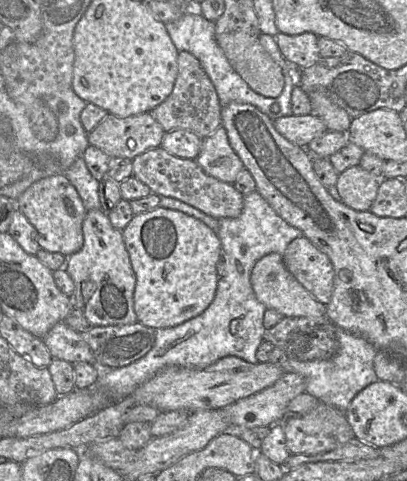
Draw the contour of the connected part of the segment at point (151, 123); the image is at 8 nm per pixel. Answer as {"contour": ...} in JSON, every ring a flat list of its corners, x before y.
{"contour":[[150,113,120,118,108,114,88,133,91,146,110,158,133,160,161,145,166,132]]}

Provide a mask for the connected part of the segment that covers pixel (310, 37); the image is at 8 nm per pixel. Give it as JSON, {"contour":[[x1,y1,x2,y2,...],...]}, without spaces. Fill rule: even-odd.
{"contour":[[279,32,275,39,284,58,298,69,309,67,321,58,318,36,312,32,298,35]]}

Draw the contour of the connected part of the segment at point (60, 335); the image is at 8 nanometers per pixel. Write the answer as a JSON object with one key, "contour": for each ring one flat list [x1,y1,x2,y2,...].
{"contour":[[64,322,56,323,43,337,43,342,53,358,73,365,78,362,95,363,94,355,82,334]]}

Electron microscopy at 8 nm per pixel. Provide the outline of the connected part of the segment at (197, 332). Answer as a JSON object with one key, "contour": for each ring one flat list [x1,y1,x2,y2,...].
{"contour":[[256,190,244,196,244,208,239,217,220,219,219,224,218,237,226,269,218,280,212,303,195,318,174,327,156,329,153,347,137,361,120,368,100,368,101,374,92,390,107,392,112,402,116,402,130,396,136,387,167,366,202,369,227,356,258,362,256,352,264,341,263,317,267,308,253,291,252,269,268,254,283,255,287,246,303,234,285,222]]}

